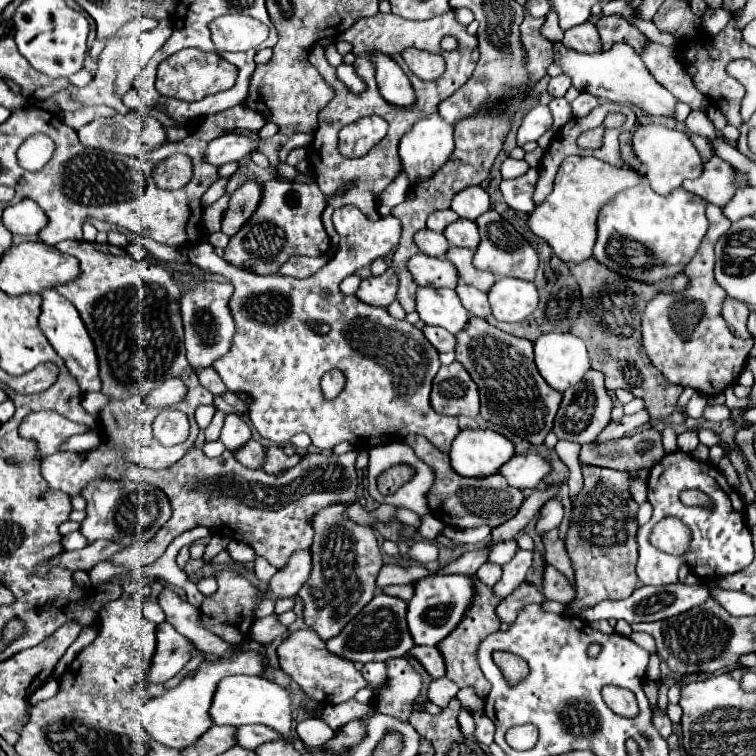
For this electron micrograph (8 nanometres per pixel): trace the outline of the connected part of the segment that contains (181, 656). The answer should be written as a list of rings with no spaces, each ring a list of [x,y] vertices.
[[[163,621],[157,625],[157,649],[151,659],[151,667],[141,675],[137,689],[145,689],[151,683],[165,683],[175,677],[191,661],[193,643],[177,633],[173,625]]]

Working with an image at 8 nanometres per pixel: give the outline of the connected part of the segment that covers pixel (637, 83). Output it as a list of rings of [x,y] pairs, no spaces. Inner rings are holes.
[[[553,43],[555,49],[555,65],[561,67],[565,75],[571,77],[573,87],[585,93],[591,93],[599,99],[609,99],[617,103],[633,103],[651,115],[673,115],[673,107],[677,99],[655,81],[649,73],[641,57],[629,45],[613,45],[605,53],[579,53],[575,49],[565,47],[563,43]]]

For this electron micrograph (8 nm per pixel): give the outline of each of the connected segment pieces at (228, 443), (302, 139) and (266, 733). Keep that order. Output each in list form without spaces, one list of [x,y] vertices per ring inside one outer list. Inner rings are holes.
[[[237,413],[227,415],[225,425],[223,425],[223,431],[221,431],[221,441],[223,441],[223,445],[227,447],[227,451],[235,453],[235,451],[241,449],[249,439],[251,439],[251,429],[249,429],[249,425],[243,421],[243,417],[237,415]]]
[[[305,133],[294,134],[285,146],[283,146],[281,151],[279,151],[279,161],[285,163],[285,159],[287,159],[287,156],[294,148],[309,146],[311,145],[311,141],[313,141],[313,135]]]
[[[243,725],[237,729],[237,733],[239,733],[239,745],[245,749],[257,749],[263,743],[283,739],[279,731],[267,725]]]

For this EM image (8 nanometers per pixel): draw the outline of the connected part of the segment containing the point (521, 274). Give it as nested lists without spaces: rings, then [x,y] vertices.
[[[489,209],[485,211],[479,219],[479,233],[481,233],[481,243],[475,251],[475,267],[477,269],[485,269],[495,273],[497,279],[501,277],[517,277],[523,281],[533,281],[535,279],[535,271],[537,271],[537,253],[535,249],[527,243],[527,239],[515,231],[515,227],[505,221],[497,211]]]

